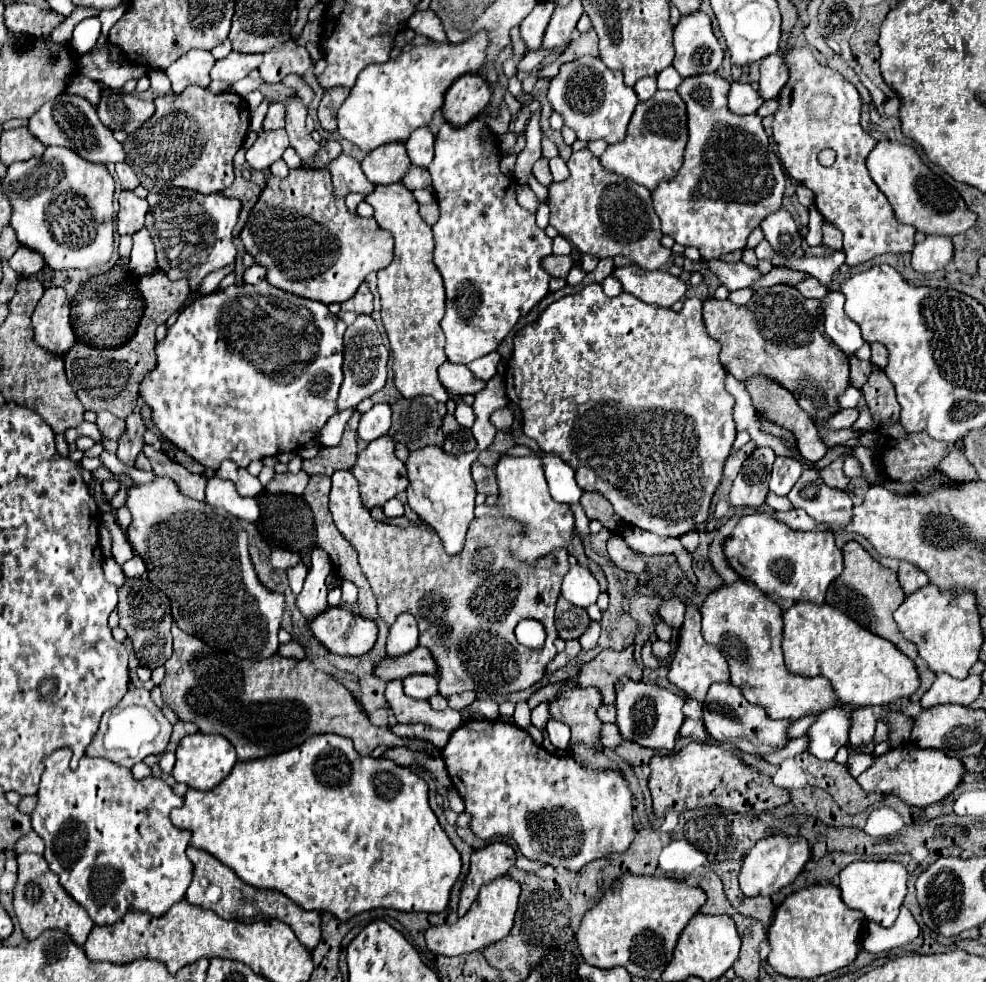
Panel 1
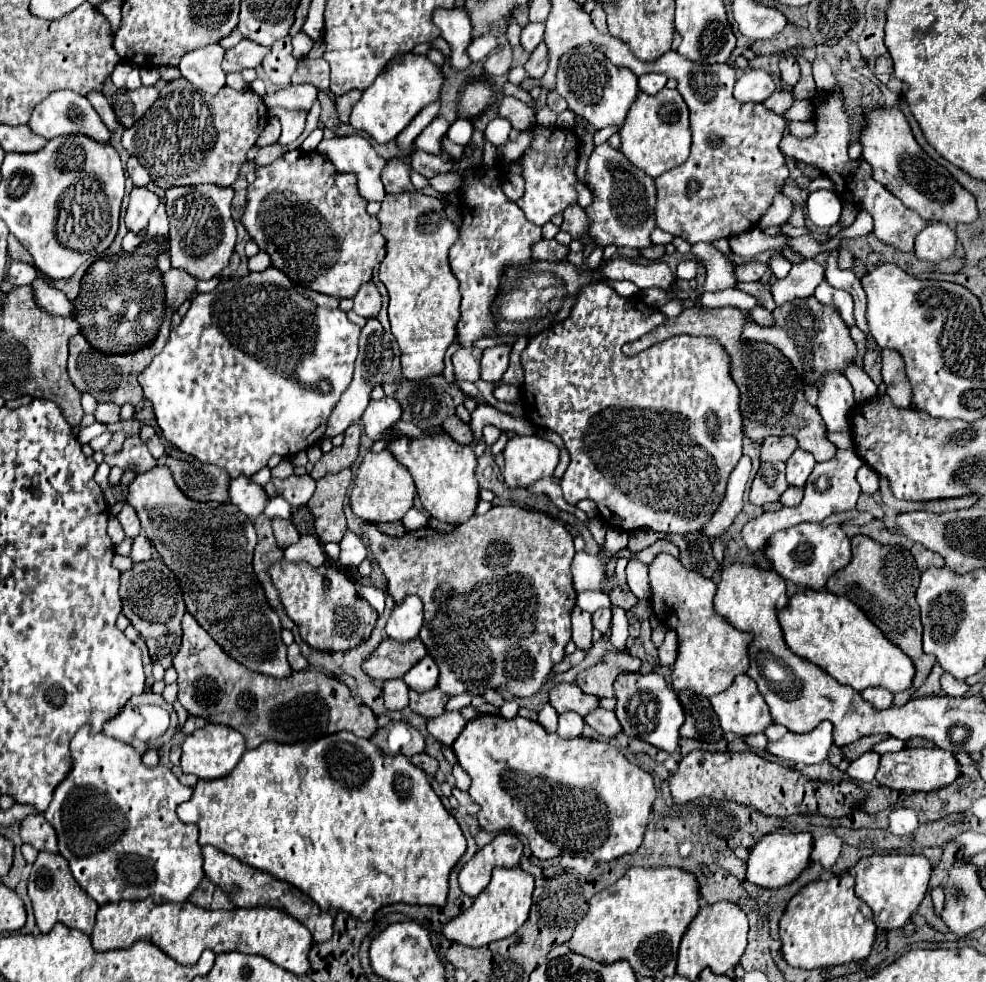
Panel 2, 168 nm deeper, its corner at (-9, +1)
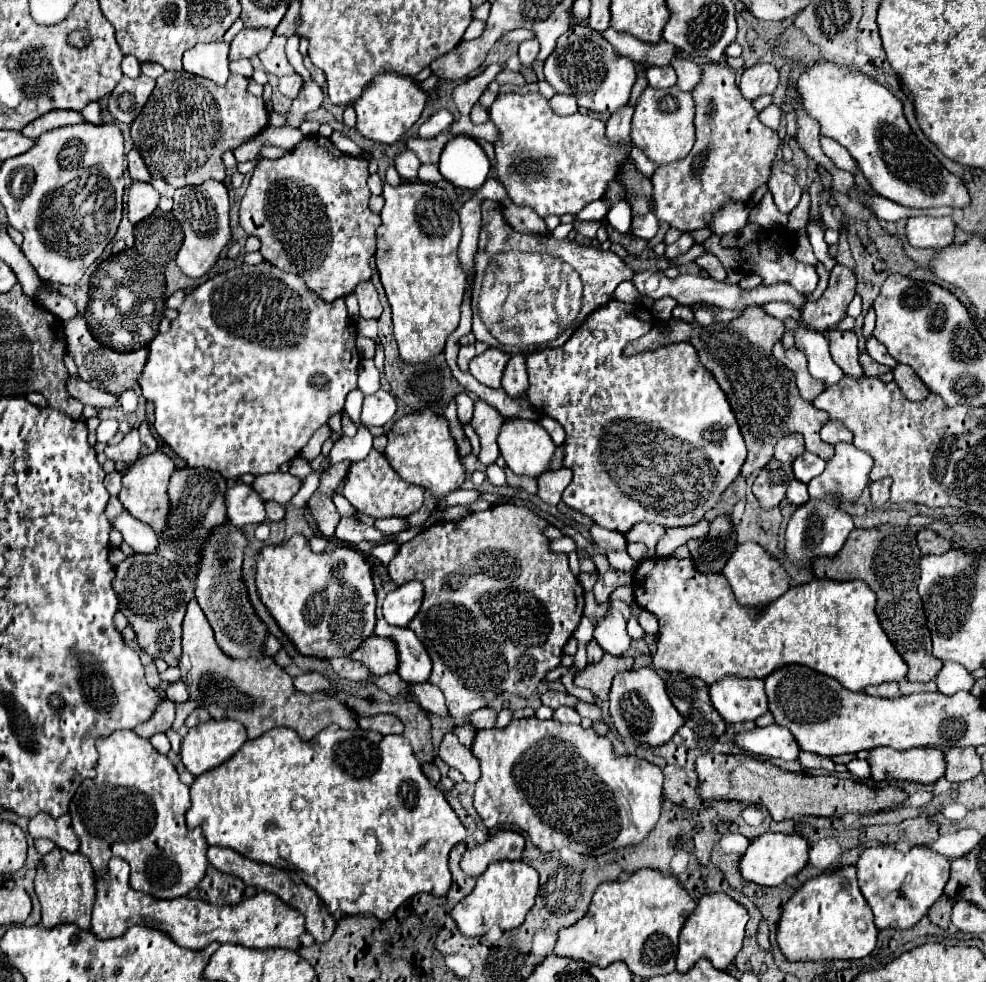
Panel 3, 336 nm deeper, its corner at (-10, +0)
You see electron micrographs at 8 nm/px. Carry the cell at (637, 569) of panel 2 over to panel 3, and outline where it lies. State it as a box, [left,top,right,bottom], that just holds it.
[590,524,628,552]

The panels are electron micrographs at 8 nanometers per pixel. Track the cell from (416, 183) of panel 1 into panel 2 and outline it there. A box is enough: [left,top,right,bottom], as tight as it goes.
[411,149,451,179]

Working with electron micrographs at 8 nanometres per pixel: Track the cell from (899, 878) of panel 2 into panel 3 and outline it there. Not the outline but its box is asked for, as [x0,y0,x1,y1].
[856,846,950,930]

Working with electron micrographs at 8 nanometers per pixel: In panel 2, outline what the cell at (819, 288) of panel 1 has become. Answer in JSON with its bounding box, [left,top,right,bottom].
[769,259,825,305]

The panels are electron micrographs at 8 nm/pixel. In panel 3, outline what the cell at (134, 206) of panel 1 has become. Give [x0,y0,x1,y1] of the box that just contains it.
[128,182,158,224]

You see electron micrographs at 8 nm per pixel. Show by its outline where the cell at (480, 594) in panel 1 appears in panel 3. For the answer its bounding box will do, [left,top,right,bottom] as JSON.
[388,504,584,726]

